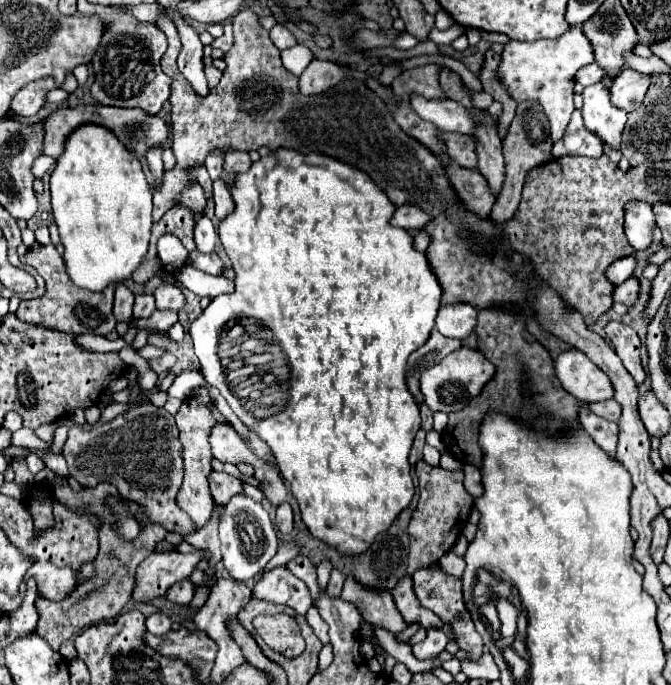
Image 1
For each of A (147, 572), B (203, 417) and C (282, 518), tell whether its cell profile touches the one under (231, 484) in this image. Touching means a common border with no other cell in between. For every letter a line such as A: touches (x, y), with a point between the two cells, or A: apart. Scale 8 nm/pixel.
A: apart
B: touches (209, 486)
C: apart

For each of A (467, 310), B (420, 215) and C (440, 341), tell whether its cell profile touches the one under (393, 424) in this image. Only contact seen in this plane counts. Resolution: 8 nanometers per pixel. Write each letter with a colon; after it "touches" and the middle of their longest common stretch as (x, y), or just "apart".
A: touches (436, 316)
B: touches (395, 225)
C: touches (405, 370)

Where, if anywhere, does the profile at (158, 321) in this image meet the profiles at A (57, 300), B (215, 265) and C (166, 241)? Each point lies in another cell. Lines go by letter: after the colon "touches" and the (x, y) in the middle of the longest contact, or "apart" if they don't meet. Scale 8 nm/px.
A: apart
B: apart
C: apart

